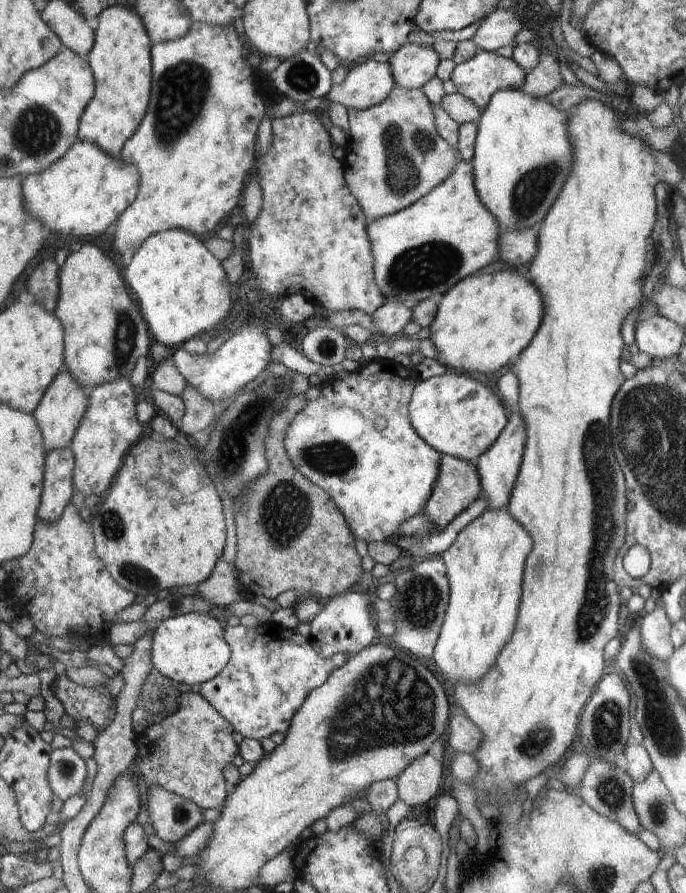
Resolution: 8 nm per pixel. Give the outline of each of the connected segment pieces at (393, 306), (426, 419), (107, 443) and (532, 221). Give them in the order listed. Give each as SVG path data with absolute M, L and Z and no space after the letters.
M386 301L373 314L373 322L378 334L392 336L403 332L404 326L411 321L411 310L398 301Z
M446 370L443 375L416 384L409 404L412 430L441 455L474 463L502 434L508 418L494 389L466 373Z
M129 378L94 387L87 392L87 409L69 444L75 458L73 486L86 495L103 497L122 468L125 455L142 436L142 425L135 413L135 390Z
M503 90L493 94L490 102L481 112L481 117L477 122L477 135L475 138L474 154L471 160L473 166L474 188L478 193L480 202L490 211L490 214L497 220L500 232L523 231L530 227L540 226L541 222L548 214L550 207L557 199L560 189L563 187L565 180L568 178L572 163L573 149L567 135L567 122L569 114L559 112L554 106L547 102L546 97L531 97L524 94L521 90Z

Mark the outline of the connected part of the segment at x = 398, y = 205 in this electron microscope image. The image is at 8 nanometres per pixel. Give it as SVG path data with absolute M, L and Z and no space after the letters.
M395 86L379 105L347 113L349 134L343 146L343 175L368 222L414 204L452 176L460 162L454 149L440 136L431 102L422 88Z

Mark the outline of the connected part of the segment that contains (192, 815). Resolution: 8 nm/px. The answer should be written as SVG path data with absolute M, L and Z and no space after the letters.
M158 785L149 788L147 804L147 822L154 828L158 838L168 844L182 840L202 823L202 808Z

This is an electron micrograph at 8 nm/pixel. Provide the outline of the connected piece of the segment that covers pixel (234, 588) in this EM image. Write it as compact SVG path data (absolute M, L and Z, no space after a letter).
M220 556L210 576L197 586L194 596L210 603L212 607L230 607L230 604L241 601L240 591L235 566Z

